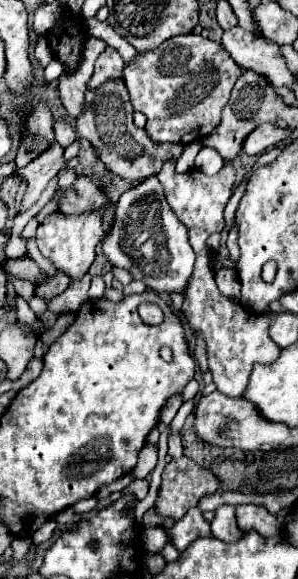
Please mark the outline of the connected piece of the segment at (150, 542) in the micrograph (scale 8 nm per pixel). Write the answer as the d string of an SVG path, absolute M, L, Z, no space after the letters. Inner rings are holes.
M164 527L146 528L143 531L143 547L146 551L155 553L160 551L168 542Z

